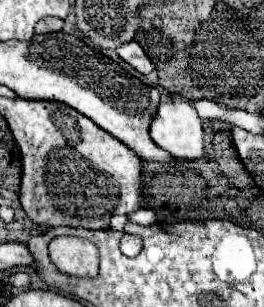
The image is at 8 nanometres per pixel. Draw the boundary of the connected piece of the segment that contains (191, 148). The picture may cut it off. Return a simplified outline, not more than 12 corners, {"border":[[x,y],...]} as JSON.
{"border":[[189,101],[161,103],[151,139],[177,159],[205,155]]}

